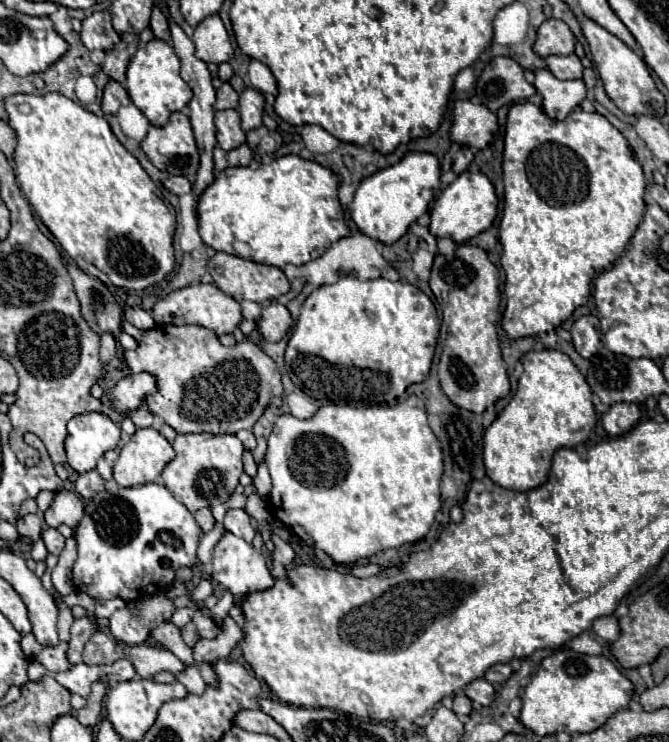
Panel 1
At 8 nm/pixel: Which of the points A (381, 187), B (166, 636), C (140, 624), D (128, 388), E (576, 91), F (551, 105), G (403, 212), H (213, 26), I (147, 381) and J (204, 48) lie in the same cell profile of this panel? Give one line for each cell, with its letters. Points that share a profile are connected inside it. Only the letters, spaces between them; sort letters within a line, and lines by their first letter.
A G
B
C
D I
E F
H J

